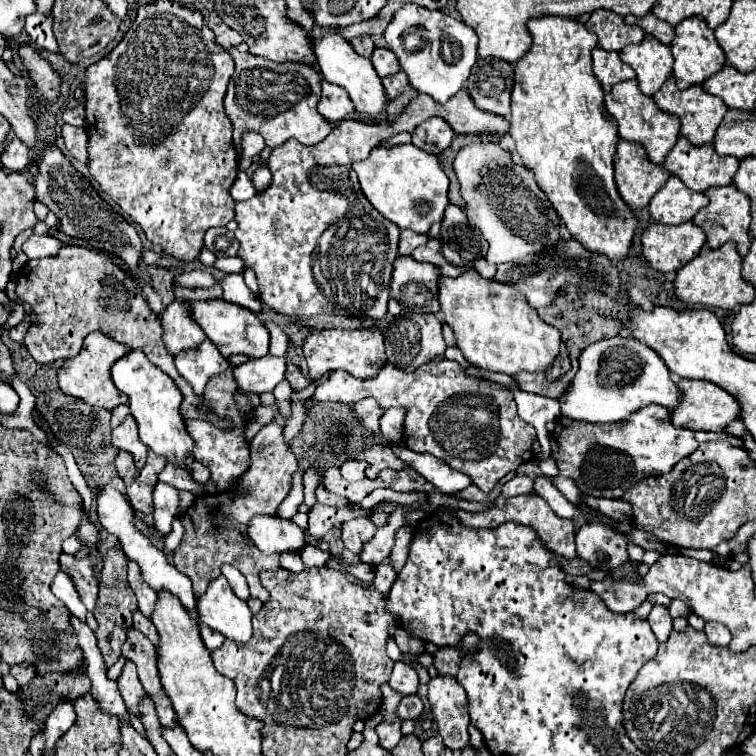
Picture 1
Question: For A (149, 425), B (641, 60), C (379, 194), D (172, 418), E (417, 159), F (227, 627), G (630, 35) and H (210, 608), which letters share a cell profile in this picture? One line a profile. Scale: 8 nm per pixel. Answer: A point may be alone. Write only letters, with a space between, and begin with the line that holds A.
A D
B
C E
F H
G

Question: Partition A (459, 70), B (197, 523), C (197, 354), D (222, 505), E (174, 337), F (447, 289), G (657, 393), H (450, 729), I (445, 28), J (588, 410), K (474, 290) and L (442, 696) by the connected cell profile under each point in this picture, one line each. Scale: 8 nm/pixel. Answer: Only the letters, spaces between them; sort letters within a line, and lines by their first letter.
A I
B D
C
E
F K
G J
H L

